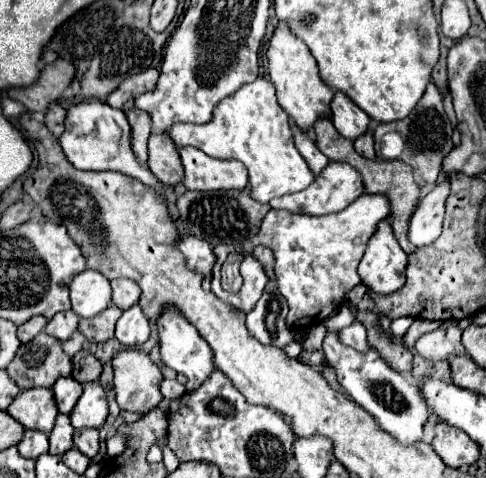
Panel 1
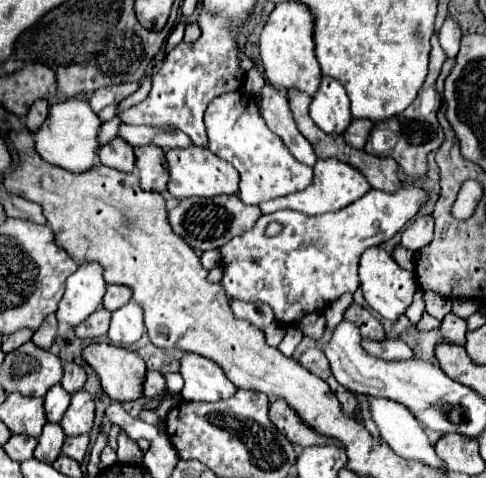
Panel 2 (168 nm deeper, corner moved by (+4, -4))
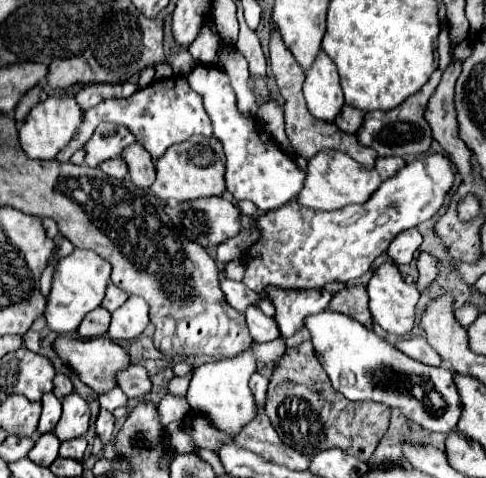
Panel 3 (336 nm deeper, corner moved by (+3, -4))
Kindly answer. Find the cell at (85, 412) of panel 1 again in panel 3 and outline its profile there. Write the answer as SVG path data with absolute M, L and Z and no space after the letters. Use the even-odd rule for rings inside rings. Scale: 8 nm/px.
M71 392L63 400L63 414L53 434L61 442L65 442L83 436L87 432L87 426L89 426L89 406L77 392Z

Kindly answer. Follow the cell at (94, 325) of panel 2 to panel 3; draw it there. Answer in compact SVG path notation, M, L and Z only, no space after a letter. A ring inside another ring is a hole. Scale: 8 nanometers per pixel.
M99 306L99 308L95 308L93 312L89 312L89 314L83 318L77 334L83 336L83 338L103 336L103 334L107 332L107 328L109 328L109 322L111 322L111 314L109 314L105 308Z

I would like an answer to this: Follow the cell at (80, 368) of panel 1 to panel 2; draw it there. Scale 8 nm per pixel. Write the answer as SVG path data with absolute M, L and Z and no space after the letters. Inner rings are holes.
M66 362L66 364L64 364L64 378L62 378L60 384L62 384L70 394L74 394L74 392L78 392L78 390L84 386L84 382L86 382L86 372L84 372L84 368L78 366L78 364L74 364L74 362Z

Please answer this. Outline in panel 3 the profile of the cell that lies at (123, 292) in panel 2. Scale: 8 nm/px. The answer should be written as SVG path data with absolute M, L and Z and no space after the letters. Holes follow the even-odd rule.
M109 284L109 286L107 286L107 292L105 292L105 298L103 298L103 304L101 304L101 306L105 306L105 310L113 312L113 310L117 310L119 306L123 306L127 298L129 298L129 294L127 294L127 292L119 290L115 284Z

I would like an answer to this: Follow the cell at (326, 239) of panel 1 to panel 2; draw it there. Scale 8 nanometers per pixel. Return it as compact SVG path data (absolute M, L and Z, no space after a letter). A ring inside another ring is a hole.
M402 186L394 194L370 190L344 210L330 214L306 216L294 210L266 214L252 230L220 248L220 268L224 272L220 284L232 300L266 302L272 306L278 324L296 324L310 312L324 312L326 306L342 294L354 294L360 286L358 260L362 252L402 230L424 200L424 190ZM274 220L280 222L284 230L280 236L268 238L264 230Z

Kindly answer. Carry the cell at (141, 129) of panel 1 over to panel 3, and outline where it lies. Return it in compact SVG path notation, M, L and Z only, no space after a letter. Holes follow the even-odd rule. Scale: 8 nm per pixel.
M111 158L111 160L105 160L105 164L99 166L107 176L113 176L117 180L123 180L127 176L127 166L121 158Z

